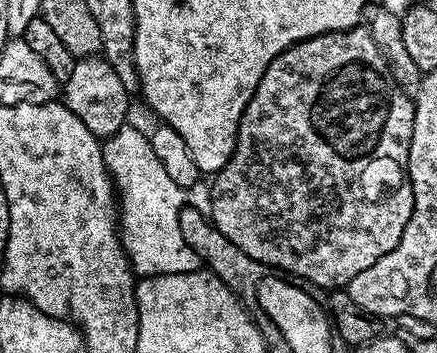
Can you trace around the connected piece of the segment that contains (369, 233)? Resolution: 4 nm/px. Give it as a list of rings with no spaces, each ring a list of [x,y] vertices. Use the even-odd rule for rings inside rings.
[[[359,25],[357,27],[351,27],[349,31],[324,33],[323,35],[317,35],[311,39],[300,41],[296,45],[289,47],[284,53],[277,55],[272,61],[272,65],[268,65],[268,69],[264,69],[264,77],[260,77],[260,85],[256,85],[256,89],[252,93],[252,97],[240,117],[238,140],[234,146],[232,157],[228,161],[228,165],[224,165],[224,169],[213,176],[212,183],[214,183],[214,192],[210,195],[209,218],[212,220],[215,229],[220,233],[224,233],[224,237],[228,237],[228,241],[232,241],[232,245],[240,245],[240,249],[244,249],[244,253],[248,253],[248,257],[252,257],[258,263],[262,264],[263,268],[277,269],[279,272],[285,273],[287,276],[293,277],[298,281],[307,279],[308,282],[315,283],[318,287],[326,287],[325,289],[345,288],[352,281],[352,277],[356,277],[356,273],[364,273],[364,269],[368,269],[371,265],[376,265],[376,261],[380,261],[380,257],[384,257],[388,253],[392,253],[392,249],[396,249],[396,245],[400,241],[400,237],[412,217],[412,213],[414,212],[414,190],[412,189],[410,177],[406,174],[406,170],[408,169],[408,149],[412,141],[413,124],[414,99],[400,89],[398,82],[392,77],[390,66],[386,63],[386,58],[380,53],[380,49],[376,49],[376,41],[372,41],[372,37],[365,26]]]

